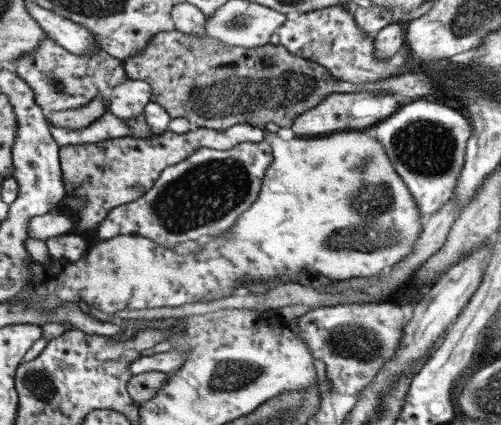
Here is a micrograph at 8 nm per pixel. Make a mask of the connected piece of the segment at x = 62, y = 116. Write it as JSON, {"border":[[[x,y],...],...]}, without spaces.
{"border":[[[97,96],[80,108],[47,112],[46,117],[49,124],[54,126],[67,128],[67,130],[82,130],[104,114],[106,105],[105,96]]]}

